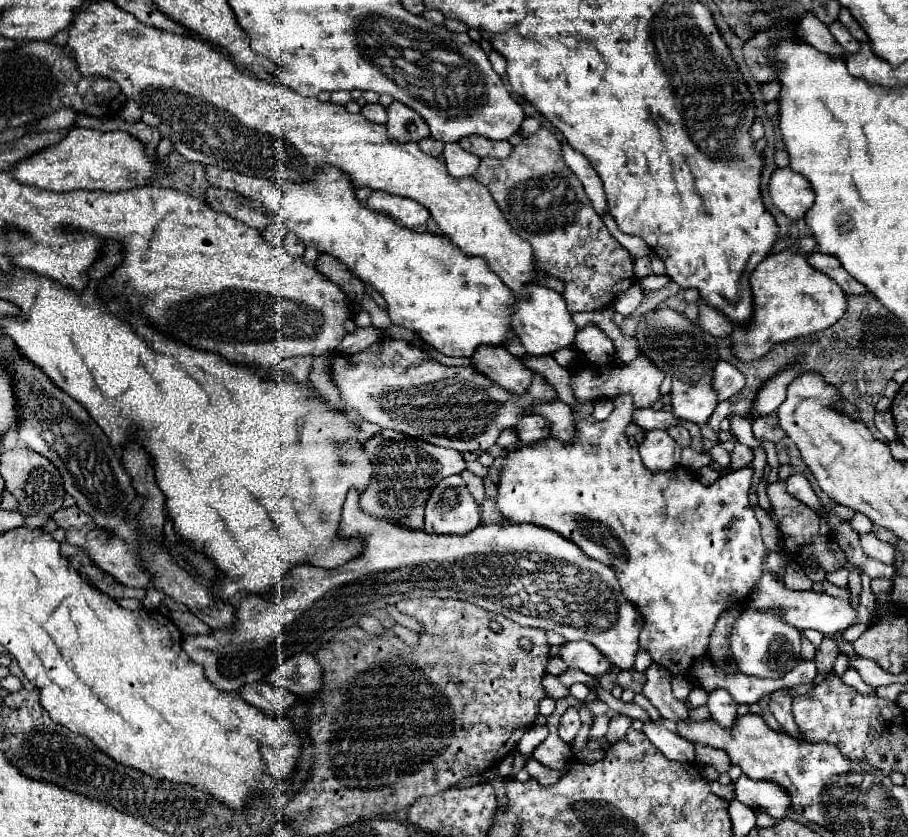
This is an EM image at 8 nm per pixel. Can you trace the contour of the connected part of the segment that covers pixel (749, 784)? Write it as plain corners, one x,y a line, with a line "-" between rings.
745,774
735,782
737,800
749,808
757,808
775,820
787,816
789,810
789,796
773,782
755,782
749,780

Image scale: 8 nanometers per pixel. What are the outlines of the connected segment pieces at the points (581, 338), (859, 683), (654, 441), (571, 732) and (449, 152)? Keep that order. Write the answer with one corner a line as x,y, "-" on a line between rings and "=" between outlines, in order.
587,326
577,334
577,350
581,350
581,354
597,364
607,364
609,356
615,356
615,344
613,340
603,334
597,326
=
847,668
841,676
839,676
845,684
851,684
851,686
855,686
857,690
861,690
861,692
873,692
873,688
871,686
867,686
863,680
861,680
861,676
859,676
859,672
855,670
855,668
=
667,430
645,432
639,452
649,470
671,470
679,466
679,444
667,434
=
569,708
563,718
561,718
561,724
559,724
559,736
565,744
573,744
577,732
581,728
581,720
579,720
579,710
577,708
=
445,144
443,158
445,158
449,174
455,176
455,178
473,176
479,168
479,162
481,162
479,156
473,156
469,152
465,152
459,144

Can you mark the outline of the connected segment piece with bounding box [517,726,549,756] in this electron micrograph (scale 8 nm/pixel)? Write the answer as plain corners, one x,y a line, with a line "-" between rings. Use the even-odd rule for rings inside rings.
533,726
531,730
527,730
523,736
521,736
521,742
517,746
517,752
519,754
533,754
533,750
547,738
549,730
545,726

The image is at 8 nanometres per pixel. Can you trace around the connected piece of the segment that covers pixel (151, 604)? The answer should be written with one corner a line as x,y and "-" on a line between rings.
149,588
149,590
147,590
145,600
141,602
141,608
148,611
153,610
161,604
161,600
163,600
163,598
165,598
165,594
163,594
163,592
159,592
159,590
155,590
155,588

